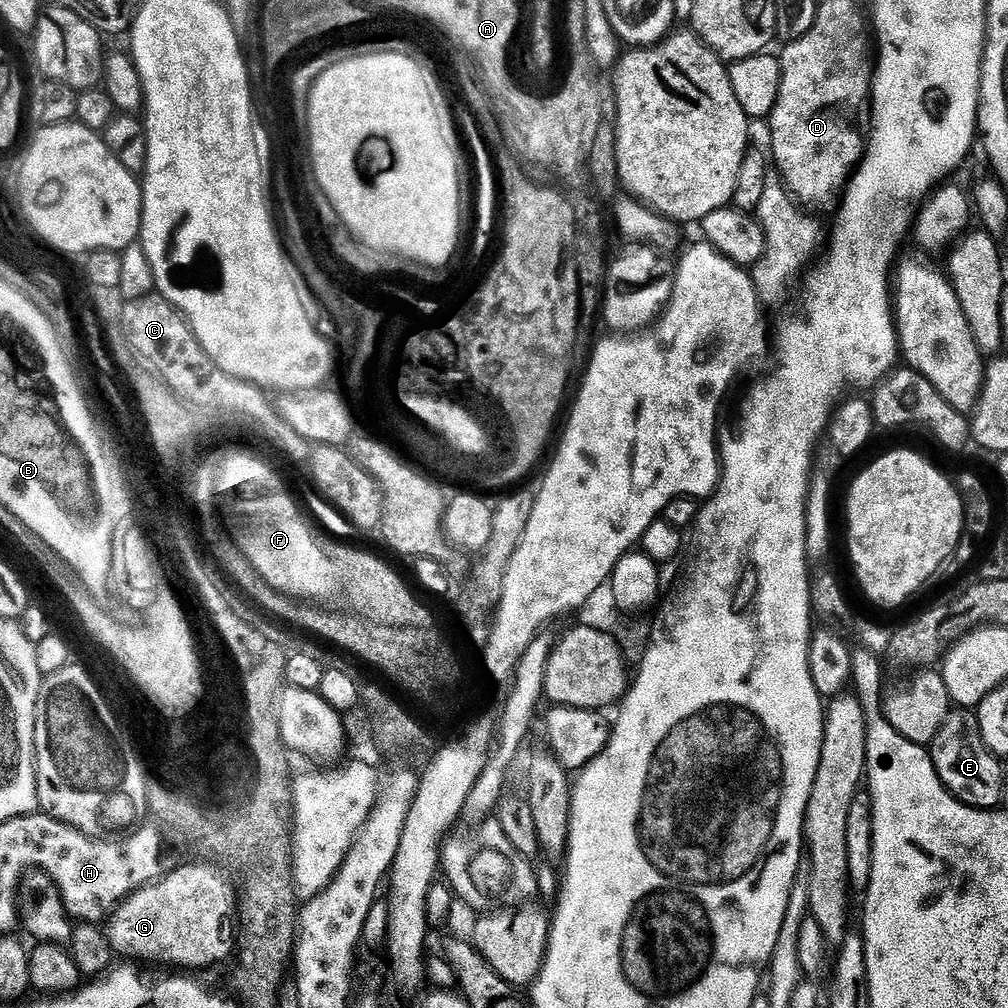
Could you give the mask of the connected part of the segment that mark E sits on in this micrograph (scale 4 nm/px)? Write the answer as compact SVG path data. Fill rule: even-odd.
M953 707L948 713L942 730L932 739L930 755L934 770L944 788L968 808L996 810L1004 799L1004 768L1001 757L995 756L986 746L980 729L980 718L975 711Z

